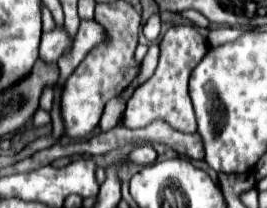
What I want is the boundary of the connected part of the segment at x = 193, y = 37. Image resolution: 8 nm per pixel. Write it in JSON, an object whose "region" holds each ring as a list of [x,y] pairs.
{"region":[[[177,25],[171,27],[163,39],[161,39],[161,57],[159,65],[149,81],[145,81],[129,99],[125,115],[123,115],[123,125],[129,125],[129,129],[139,129],[145,127],[157,119],[167,121],[173,129],[181,133],[195,133],[195,115],[193,115],[193,105],[189,99],[187,83],[189,75],[193,71],[193,65],[197,65],[203,55],[207,53],[207,39],[201,37],[201,33],[193,25]]]}

